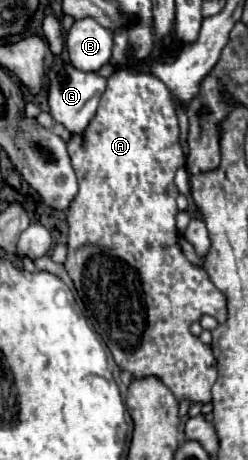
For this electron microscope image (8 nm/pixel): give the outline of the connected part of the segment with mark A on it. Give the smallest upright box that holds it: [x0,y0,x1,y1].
[66,69,226,403]

